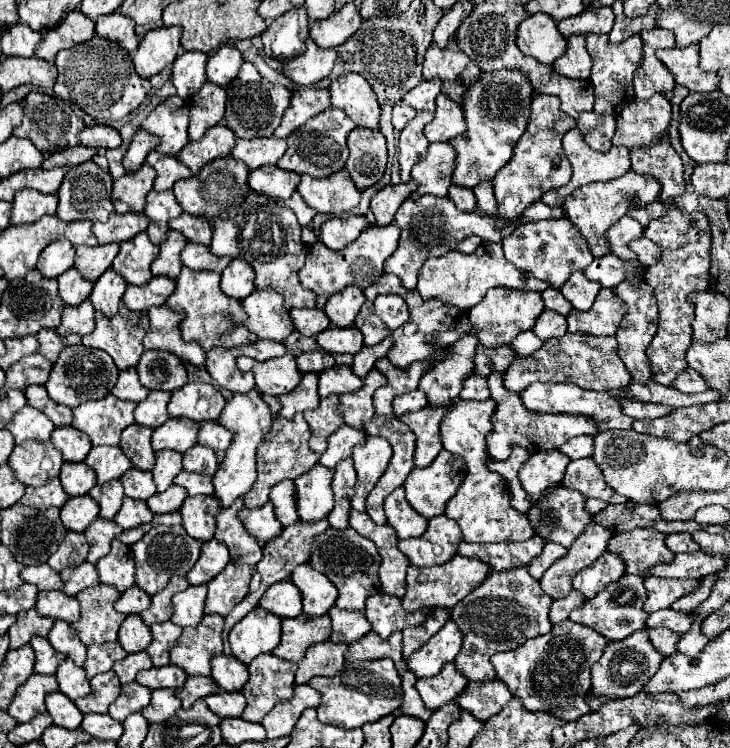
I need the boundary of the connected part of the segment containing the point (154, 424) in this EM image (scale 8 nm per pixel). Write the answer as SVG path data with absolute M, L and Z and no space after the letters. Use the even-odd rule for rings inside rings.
M150 392L146 400L142 400L136 410L134 418L138 424L148 428L158 428L168 420L166 406L170 402L170 392Z

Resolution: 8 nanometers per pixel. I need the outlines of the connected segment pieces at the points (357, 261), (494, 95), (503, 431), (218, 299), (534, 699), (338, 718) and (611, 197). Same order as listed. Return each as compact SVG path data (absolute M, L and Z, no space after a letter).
M372 224L372 228L366 228L366 232L362 232L362 236L358 236L352 244L348 244L348 248L344 248L342 252L334 252L330 248L326 248L322 242L316 242L314 246L308 248L308 256L306 256L306 264L302 266L302 270L298 272L300 282L304 288L312 290L316 294L316 308L324 310L326 300L346 288L346 286L356 286L360 290L368 288L370 284L378 282L384 274L384 262L388 256L394 254L394 248L398 246L398 224L388 224L386 228L378 228Z
M502 68L480 74L480 78L466 90L460 104L468 130L450 140L456 150L452 184L474 188L478 182L492 180L496 176L496 172L512 158L512 150L528 126L532 94L534 88L528 76L520 70Z
M490 374L488 376L488 386L490 386L490 392L492 392L492 400L498 404L496 412L494 412L494 432L486 440L488 442L488 452L494 460L506 460L514 446L520 446L520 448L528 450L530 454L536 454L536 452L554 450L554 448L562 446L566 440L570 440L574 436L580 436L580 434L588 434L588 436L598 434L598 422L588 418L588 416L530 412L528 408L522 406L522 400L518 398L518 394L502 388L502 374Z
M182 268L174 294L166 300L174 312L184 314L180 322L180 332L186 342L198 342L206 352L212 348L238 348L252 342L252 332L244 326L248 314L242 304L230 296L226 296L218 286L218 274L214 272L190 272Z
M572 620L562 626L552 626L544 636L538 636L512 652L500 652L492 656L496 676L508 684L514 698L522 702L528 712L548 712L564 722L572 722L590 712L588 692L590 692L590 668L600 660L604 648L610 644L602 634L582 628Z
M370 660L370 662L346 662L342 672L332 678L314 678L310 686L322 694L322 702L316 708L318 718L332 726L360 728L366 722L380 720L382 716L394 712L402 704L400 672L392 660Z
M626 172L624 176L620 176L616 180L594 182L594 184L586 184L586 186L578 188L576 192L572 192L566 198L564 212L566 212L566 218L572 220L572 224L576 224L576 228L588 240L592 254L594 256L606 256L610 252L610 246L606 240L608 228L614 222L618 222L630 208L644 208L646 204L654 202L658 198L658 188L660 188L660 184L650 176Z

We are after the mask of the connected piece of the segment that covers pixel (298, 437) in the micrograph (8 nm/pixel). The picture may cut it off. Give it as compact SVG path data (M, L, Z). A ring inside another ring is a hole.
M302 414L294 416L292 420L286 420L282 416L274 418L272 428L268 430L268 434L262 438L262 444L258 446L258 454L256 454L258 456L258 478L256 478L252 490L242 498L244 506L248 506L248 508L260 508L260 506L264 506L270 500L268 498L270 490L278 482L282 482L286 478L294 480L294 478L306 474L306 472L310 472L314 468L314 464L318 462L320 454L314 452L314 450L310 450L308 438L310 438L310 428L308 428L308 424L306 424L306 420L304 420Z

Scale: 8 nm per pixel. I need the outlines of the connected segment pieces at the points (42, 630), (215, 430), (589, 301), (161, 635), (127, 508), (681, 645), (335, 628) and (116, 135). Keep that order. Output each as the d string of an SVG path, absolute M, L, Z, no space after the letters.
M34 608L32 610L26 610L26 612L20 612L16 616L16 622L8 630L10 648L12 650L22 648L24 644L28 644L30 636L48 636L52 624L54 624L52 618L40 616L38 612L34 612Z
M202 424L198 432L198 442L210 446L212 450L226 452L234 440L234 432L226 430L222 424Z
M574 272L566 284L560 288L562 296L566 296L572 306L576 306L578 310L586 310L594 304L594 298L598 294L602 286L598 282L592 282L592 280L586 280L586 276L582 276L582 272Z
M162 622L162 624L152 624L152 642L146 648L146 652L152 658L154 666L168 666L170 664L170 650L178 642L182 628L176 626L174 622Z
M124 498L124 504L118 512L118 516L114 518L114 522L124 528L124 530L130 530L130 528L136 528L140 524L146 524L154 518L154 514L150 512L150 508L146 506L146 502L138 502L138 500L130 500L130 498Z
M702 616L696 618L696 622L692 624L692 628L680 636L680 642L678 642L678 650L690 658L696 658L698 656L698 650L704 648L704 634L700 632L700 622L702 622Z
M332 606L328 616L332 618L330 640L334 640L334 642L352 644L370 632L370 622L366 620L364 612L360 612L360 610L356 612L356 610L342 610L342 608Z
M94 124L94 126L86 126L80 132L80 144L88 146L88 148L120 148L122 144L122 136L116 128L106 126L106 124Z

